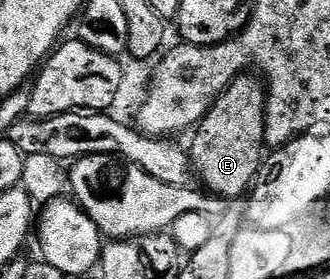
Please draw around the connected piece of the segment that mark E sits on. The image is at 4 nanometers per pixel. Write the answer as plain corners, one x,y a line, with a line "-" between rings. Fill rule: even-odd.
242,75
234,79
213,102
205,120
198,122
189,146
194,172
203,179
210,194
235,200
242,198
253,185
263,160
265,144
266,90
256,76
-
241,116
241,117
237,117
-
221,117
221,118
217,118

